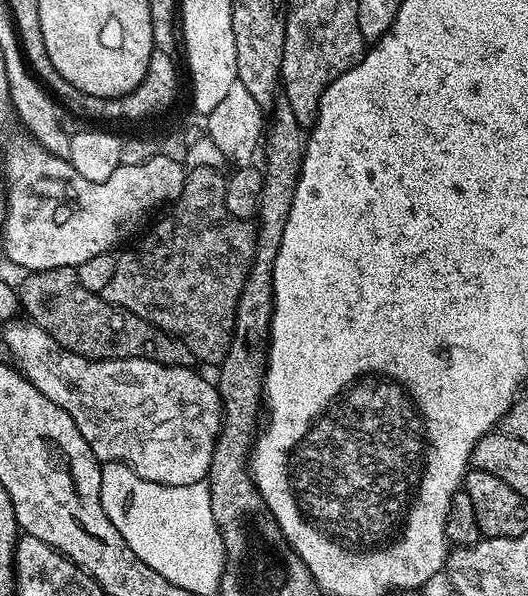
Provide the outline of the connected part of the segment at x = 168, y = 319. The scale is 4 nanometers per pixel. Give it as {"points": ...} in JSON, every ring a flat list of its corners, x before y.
{"points":[[195,167,185,176,183,193,168,208,169,213,153,227,153,235,141,247,122,250,117,256,115,273,99,293,101,298,143,317,152,327,181,340,202,364,219,365,233,339,237,302,255,257,255,231,244,219,234,219,226,208,226,176,215,167]]}

